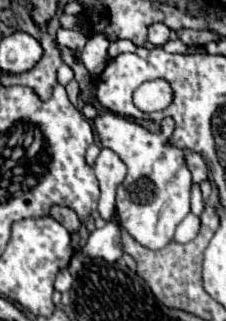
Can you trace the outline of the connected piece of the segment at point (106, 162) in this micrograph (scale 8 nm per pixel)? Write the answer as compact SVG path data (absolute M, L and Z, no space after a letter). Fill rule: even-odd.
M100 148L100 154L94 162L94 172L100 182L98 212L104 220L110 220L116 204L116 188L126 178L126 164L110 148Z

